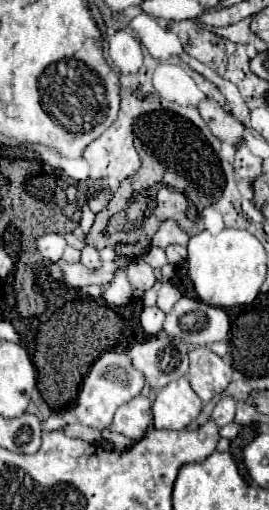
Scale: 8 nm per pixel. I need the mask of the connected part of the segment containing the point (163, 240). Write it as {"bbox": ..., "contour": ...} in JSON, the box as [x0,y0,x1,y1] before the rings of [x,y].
{"bbox":[153,221,189,249],"contour":[[[167,221],[167,223],[163,223],[163,227],[159,229],[159,233],[155,235],[153,245],[155,245],[155,247],[165,249],[165,247],[167,247],[167,245],[171,245],[171,243],[187,245],[187,241],[189,241],[189,235],[187,235],[187,233],[183,233],[183,231],[181,231],[173,221]]]}

